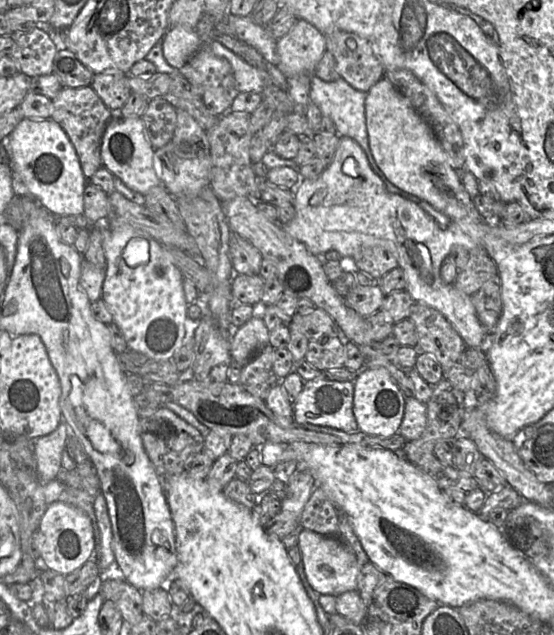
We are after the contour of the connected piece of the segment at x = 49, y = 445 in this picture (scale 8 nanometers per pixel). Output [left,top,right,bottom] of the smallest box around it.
[33,421,68,482]

